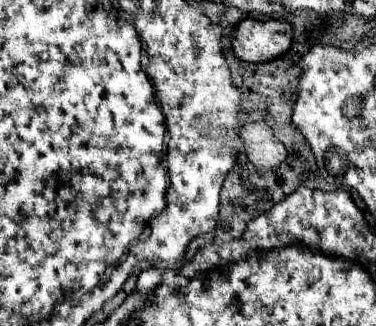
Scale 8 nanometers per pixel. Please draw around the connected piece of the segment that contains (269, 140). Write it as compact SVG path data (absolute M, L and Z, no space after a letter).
M265 121L247 123L241 127L239 137L243 141L241 151L255 165L257 171L269 171L281 165L287 157L283 143L279 143Z

